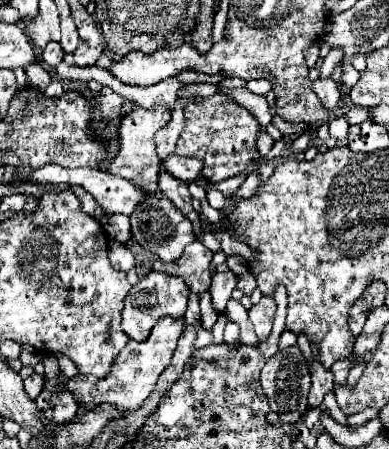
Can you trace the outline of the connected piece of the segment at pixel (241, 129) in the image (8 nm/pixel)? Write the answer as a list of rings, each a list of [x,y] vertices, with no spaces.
[[[215,93],[212,97],[203,98],[200,103],[189,103],[184,109],[184,115],[186,127],[176,143],[176,154],[196,157],[202,161],[204,167],[200,175],[206,181],[218,183],[238,175],[252,161],[256,139],[260,135],[260,123],[246,107],[228,99],[224,93]]]

